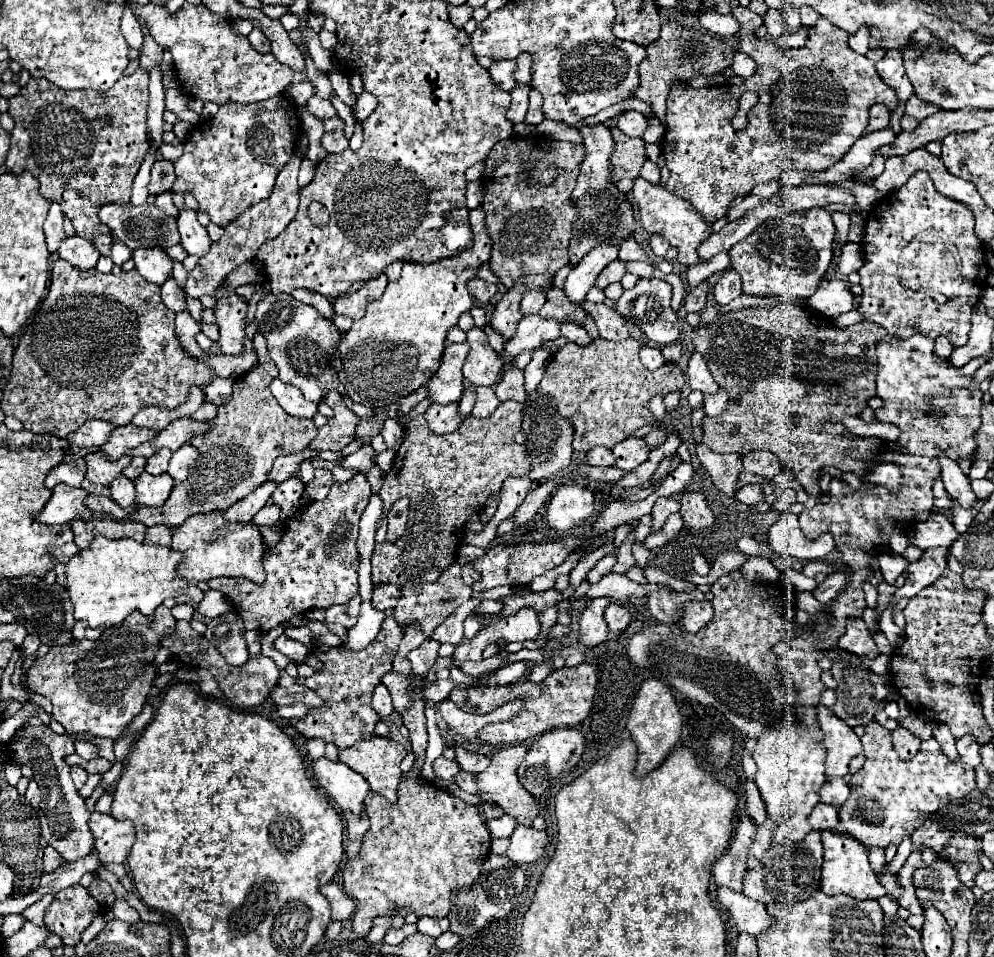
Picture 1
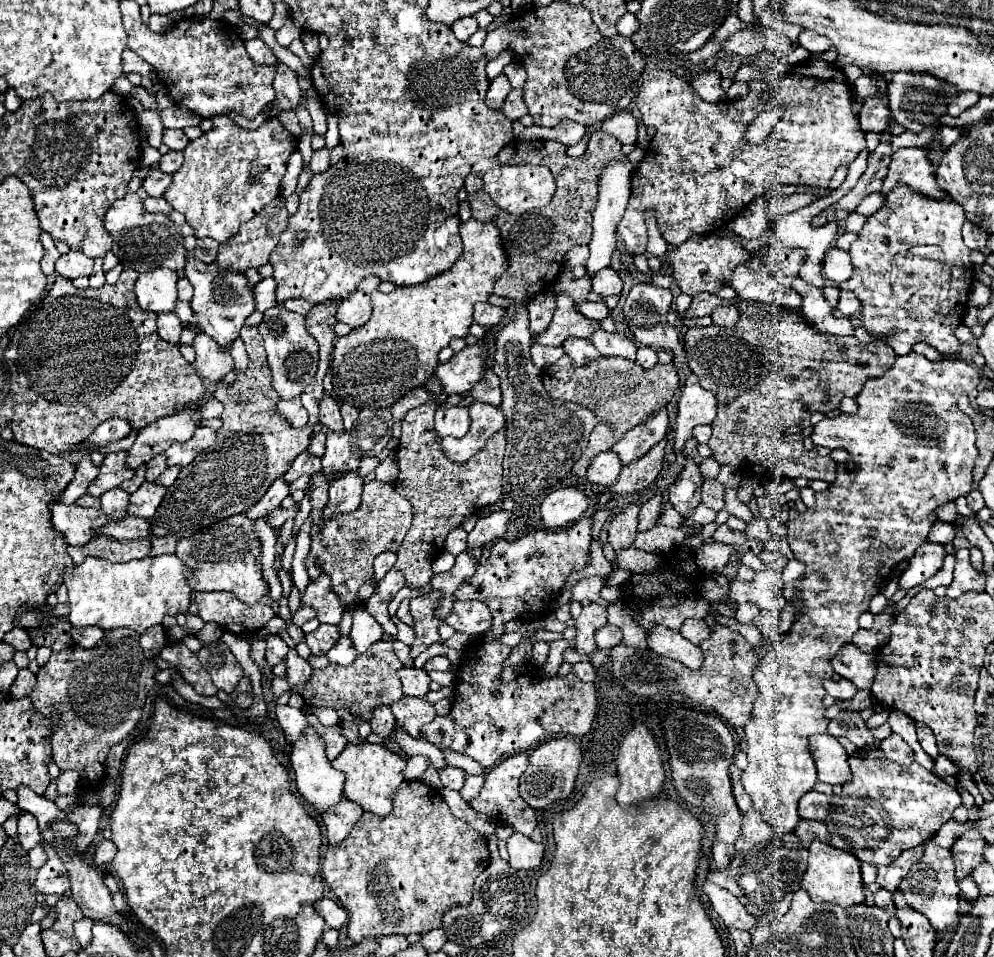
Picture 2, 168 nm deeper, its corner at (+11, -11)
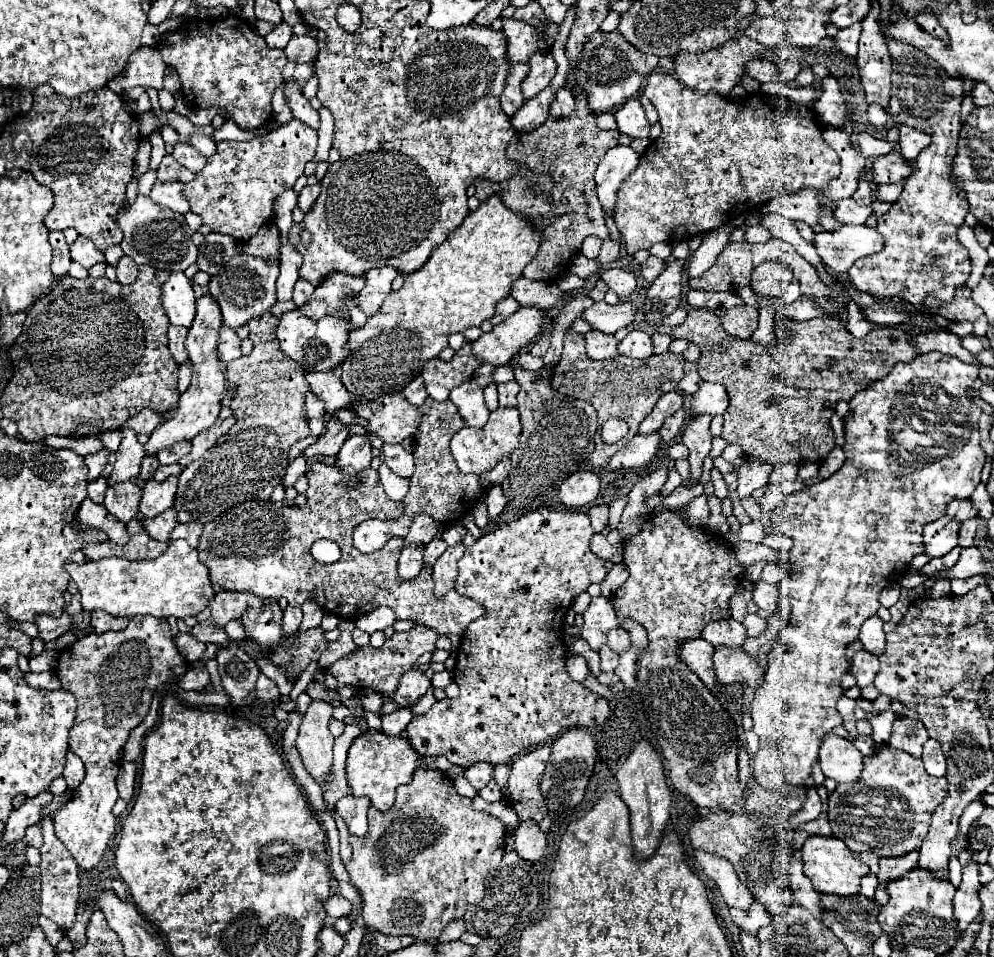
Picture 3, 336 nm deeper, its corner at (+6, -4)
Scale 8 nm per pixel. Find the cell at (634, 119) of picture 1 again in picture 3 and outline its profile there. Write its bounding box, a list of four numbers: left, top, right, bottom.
[615,98,649,138]

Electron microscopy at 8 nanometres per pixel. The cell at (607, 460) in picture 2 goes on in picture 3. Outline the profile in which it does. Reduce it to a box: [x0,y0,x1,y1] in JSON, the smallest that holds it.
[609,432,663,470]

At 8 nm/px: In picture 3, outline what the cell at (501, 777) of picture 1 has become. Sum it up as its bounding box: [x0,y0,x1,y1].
[505,744,551,822]

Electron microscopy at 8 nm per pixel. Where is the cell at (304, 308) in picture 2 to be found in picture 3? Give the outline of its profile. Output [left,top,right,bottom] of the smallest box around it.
[293,278,315,306]

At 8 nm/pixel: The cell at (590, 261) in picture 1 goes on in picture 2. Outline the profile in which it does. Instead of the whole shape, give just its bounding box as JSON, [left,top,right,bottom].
[586,159,632,275]

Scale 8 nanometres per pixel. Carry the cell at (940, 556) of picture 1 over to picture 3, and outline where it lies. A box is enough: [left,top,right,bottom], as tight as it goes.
[923,516,961,556]

